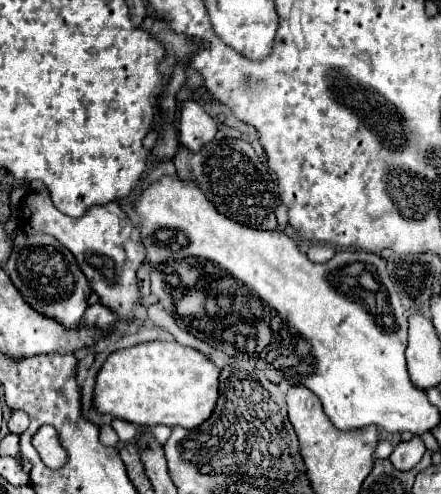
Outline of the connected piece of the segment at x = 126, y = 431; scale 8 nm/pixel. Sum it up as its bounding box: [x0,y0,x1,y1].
[112,419,136,443]

